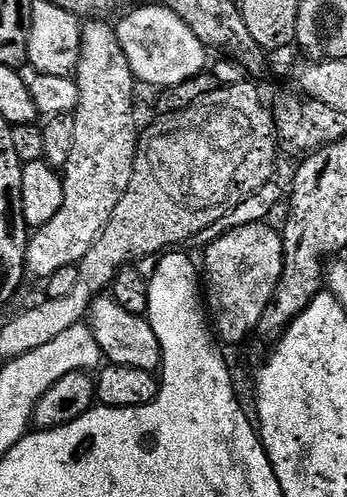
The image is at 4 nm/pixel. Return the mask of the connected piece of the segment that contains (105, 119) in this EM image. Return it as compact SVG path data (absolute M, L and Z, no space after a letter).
M88 20L81 25L82 32L82 48L78 56L78 64L76 65L75 80L78 88L78 104L74 113L71 115L74 120L74 149L70 152L70 160L62 168L62 177L64 180L64 195L62 196L62 208L58 208L58 213L54 215L54 220L50 220L50 224L39 227L28 239L28 255L24 261L27 273L32 274L40 280L47 280L54 272L58 272L58 268L66 268L67 266L76 266L85 256L86 252L90 252L90 248L94 244L94 240L98 240L98 236L106 228L106 224L114 216L114 208L118 208L118 200L122 200L122 196L126 192L126 188L132 179L134 172L134 160L136 159L136 143L138 141L138 126L136 130L136 110L132 105L136 102L136 89L138 83L136 77L132 74L130 68L130 60L126 60L126 52L122 52L122 48L118 44L118 36L116 35L115 25L108 20Z

